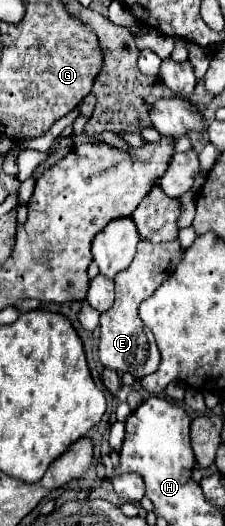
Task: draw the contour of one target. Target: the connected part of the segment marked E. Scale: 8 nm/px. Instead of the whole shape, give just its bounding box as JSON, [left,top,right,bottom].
[99,241,183,377]

